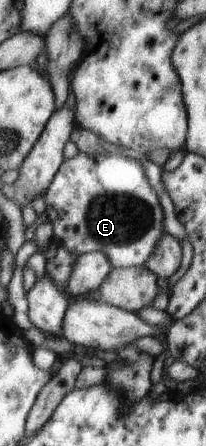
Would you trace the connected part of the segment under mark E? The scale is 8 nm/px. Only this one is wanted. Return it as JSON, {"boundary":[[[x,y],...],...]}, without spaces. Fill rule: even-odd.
{"boundary":[[[79,152],[73,158],[64,159],[58,172],[55,174],[53,181],[51,181],[51,185],[49,185],[48,190],[43,196],[48,221],[51,221],[51,225],[53,225],[54,239],[59,239],[63,247],[67,247],[67,251],[71,251],[71,253],[84,254],[87,252],[101,251],[101,253],[105,253],[105,255],[109,257],[112,268],[145,266],[148,257],[151,257],[151,253],[153,253],[153,249],[155,249],[155,245],[157,245],[157,241],[161,239],[163,233],[166,233],[165,229],[163,229],[163,207],[161,207],[155,189],[151,187],[147,180],[147,175],[145,175],[143,165],[141,165],[139,160],[129,156],[124,156],[121,153],[97,153],[95,155]]]}

